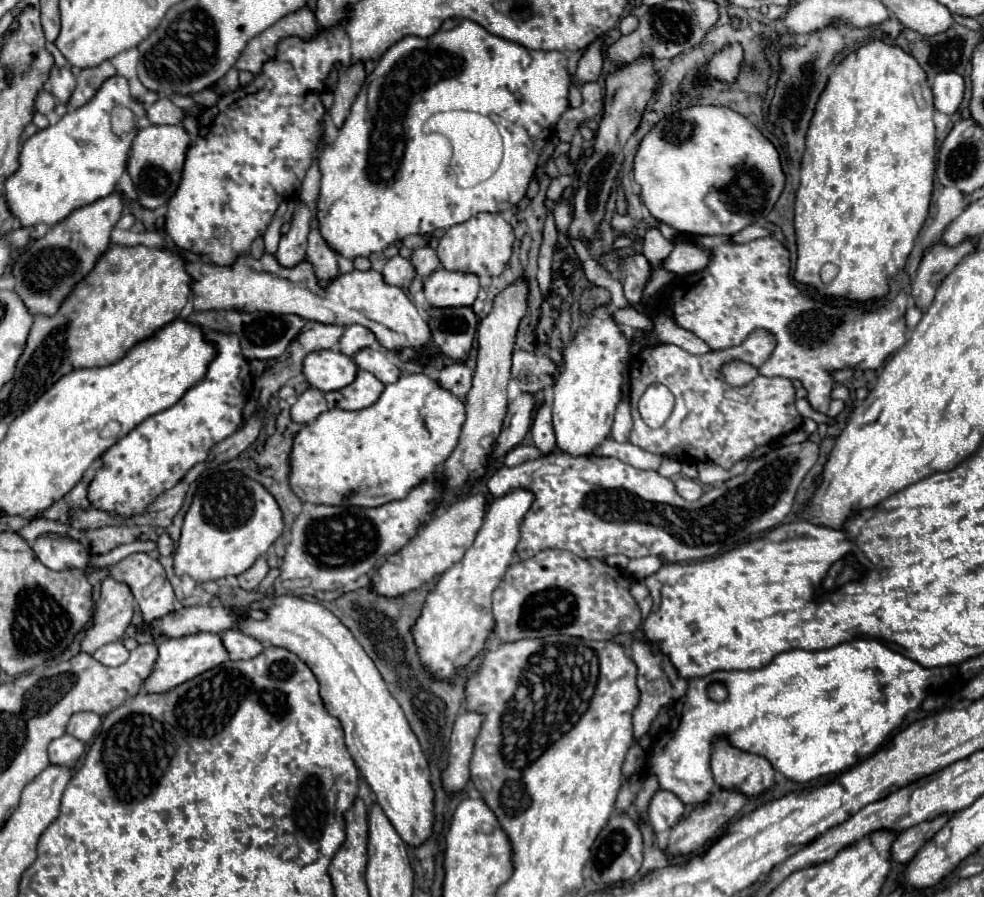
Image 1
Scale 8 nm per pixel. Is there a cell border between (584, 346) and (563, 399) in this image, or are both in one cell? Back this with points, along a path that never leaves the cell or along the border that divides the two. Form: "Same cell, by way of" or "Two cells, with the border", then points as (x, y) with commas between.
Same cell, by way of (580, 384)

